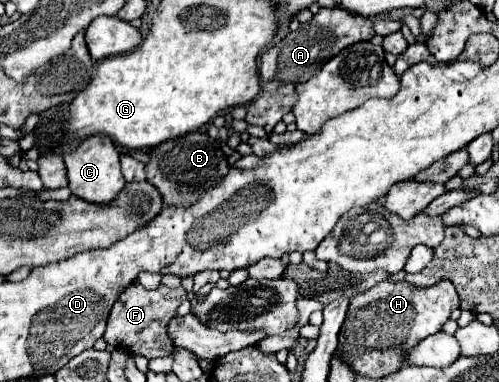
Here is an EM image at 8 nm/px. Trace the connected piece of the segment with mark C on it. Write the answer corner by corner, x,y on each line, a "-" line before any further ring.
88,137
80,143
78,149
64,157
64,163
68,169
68,189
74,197
84,199
88,203
108,205
118,197
118,193
126,185
120,171
120,153
108,137

